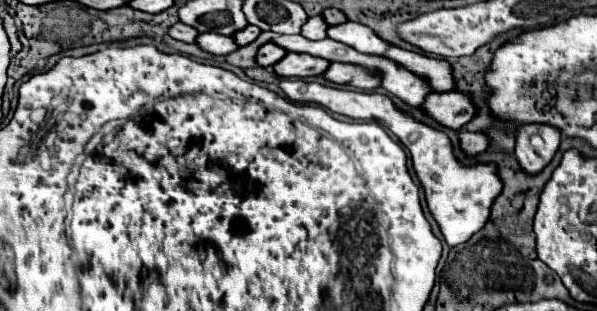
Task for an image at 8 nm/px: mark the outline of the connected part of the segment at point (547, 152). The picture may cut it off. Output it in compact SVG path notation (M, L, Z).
M525 124L517 130L515 158L525 174L539 174L555 156L561 132L547 124Z

